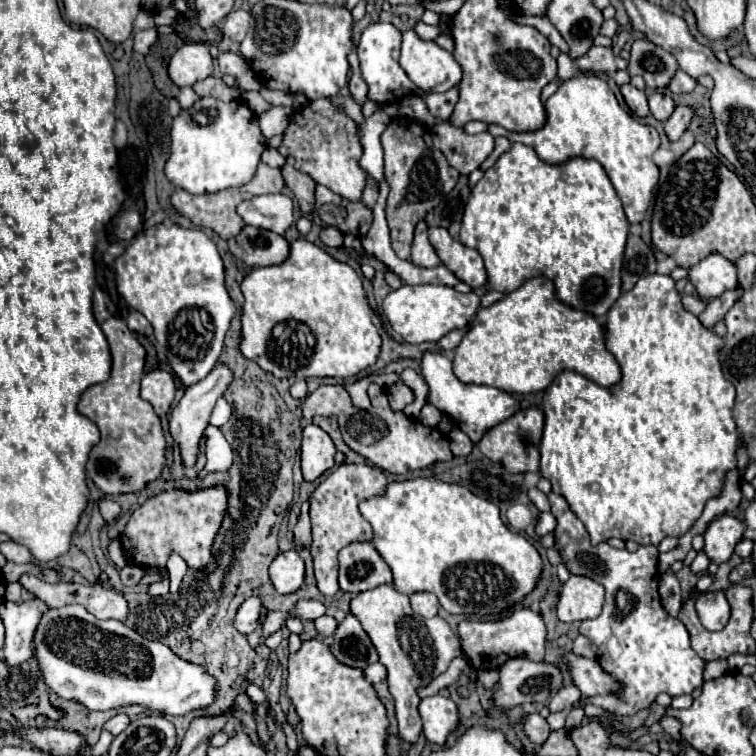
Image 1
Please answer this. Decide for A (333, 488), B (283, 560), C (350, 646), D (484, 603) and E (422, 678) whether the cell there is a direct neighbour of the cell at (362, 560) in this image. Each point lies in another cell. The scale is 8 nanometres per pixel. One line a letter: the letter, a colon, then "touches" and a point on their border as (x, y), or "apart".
A: touches (338, 559)
B: apart
C: apart
D: touches (384, 560)
E: touches (374, 587)

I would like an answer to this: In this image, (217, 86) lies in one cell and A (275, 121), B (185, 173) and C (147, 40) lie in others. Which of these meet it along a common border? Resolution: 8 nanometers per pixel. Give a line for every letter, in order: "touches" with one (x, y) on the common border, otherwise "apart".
A: apart
B: touches (220, 99)
C: apart

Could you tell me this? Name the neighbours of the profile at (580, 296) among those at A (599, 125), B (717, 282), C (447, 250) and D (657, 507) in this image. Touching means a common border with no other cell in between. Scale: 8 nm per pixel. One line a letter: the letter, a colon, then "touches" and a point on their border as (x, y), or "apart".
A: touches (587, 159)
B: apart
C: touches (479, 255)
D: touches (611, 306)

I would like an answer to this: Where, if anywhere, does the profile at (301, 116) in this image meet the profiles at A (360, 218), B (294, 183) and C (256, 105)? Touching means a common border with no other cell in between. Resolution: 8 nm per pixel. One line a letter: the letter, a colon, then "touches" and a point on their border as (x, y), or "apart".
A: touches (338, 193)
B: touches (302, 171)
C: apart

